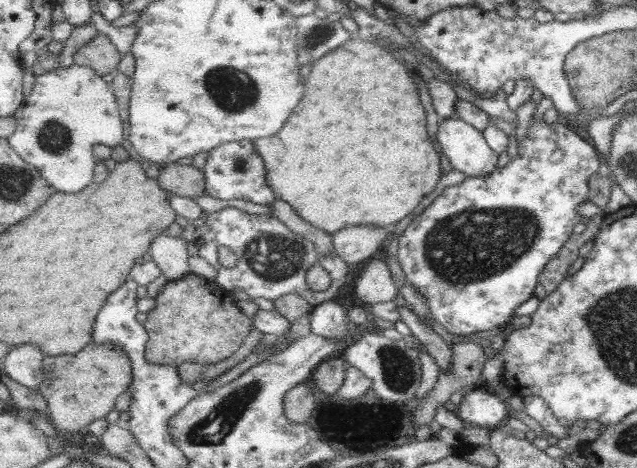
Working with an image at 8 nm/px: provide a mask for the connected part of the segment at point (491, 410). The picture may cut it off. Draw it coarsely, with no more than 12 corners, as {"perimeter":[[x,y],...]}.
{"perimeter":[[476,387],[464,394],[463,422],[500,428],[508,402]]}

